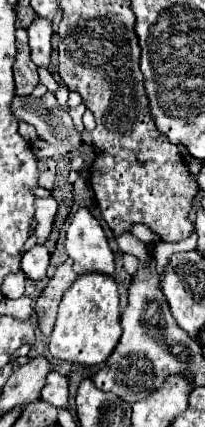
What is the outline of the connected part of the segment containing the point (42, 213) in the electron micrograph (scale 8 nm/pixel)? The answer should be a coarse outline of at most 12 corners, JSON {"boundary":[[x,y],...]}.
{"boundary":[[53,196],[37,197],[36,244],[45,244],[58,204]]}

